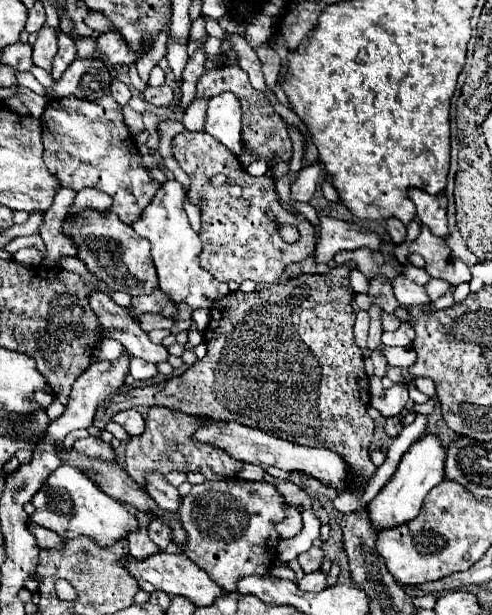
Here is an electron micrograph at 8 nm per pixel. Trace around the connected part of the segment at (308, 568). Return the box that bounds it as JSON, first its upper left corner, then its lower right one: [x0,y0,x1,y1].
[297,547,325,573]

